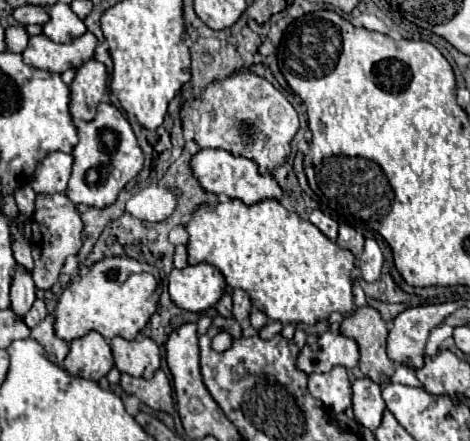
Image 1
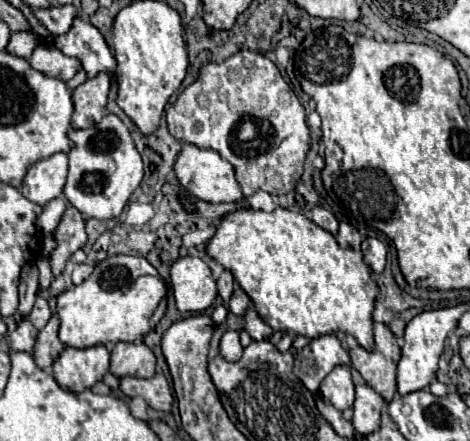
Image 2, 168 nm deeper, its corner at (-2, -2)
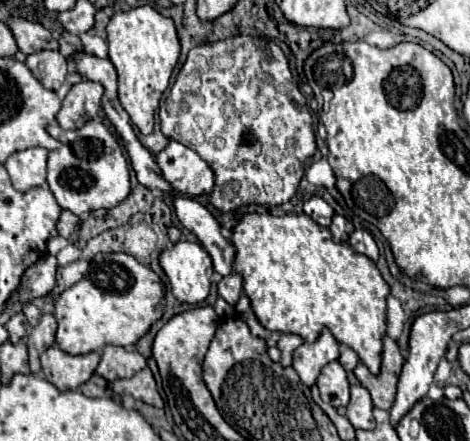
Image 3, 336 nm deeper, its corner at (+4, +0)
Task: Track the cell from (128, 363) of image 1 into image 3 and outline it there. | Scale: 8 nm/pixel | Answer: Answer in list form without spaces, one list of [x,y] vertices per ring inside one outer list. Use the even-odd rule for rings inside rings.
[[[104,346],[102,360],[96,368],[96,374],[114,382],[116,378],[132,378],[138,370],[146,368],[146,358],[132,348],[122,346]]]

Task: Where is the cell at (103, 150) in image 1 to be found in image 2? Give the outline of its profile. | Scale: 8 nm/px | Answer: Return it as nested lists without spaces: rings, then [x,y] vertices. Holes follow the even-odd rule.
[[[108,114],[88,130],[70,128],[68,138],[72,140],[72,148],[68,152],[70,170],[64,184],[66,200],[86,218],[108,220],[120,216],[130,200],[130,194],[138,188],[144,176],[142,158],[128,128],[118,116]]]

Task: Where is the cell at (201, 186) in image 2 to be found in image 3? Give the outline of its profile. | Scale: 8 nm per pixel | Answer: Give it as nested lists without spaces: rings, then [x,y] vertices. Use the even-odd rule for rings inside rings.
[[[170,140],[170,144],[156,154],[156,162],[162,176],[184,196],[206,196],[214,190],[214,172],[196,150],[182,142]]]

